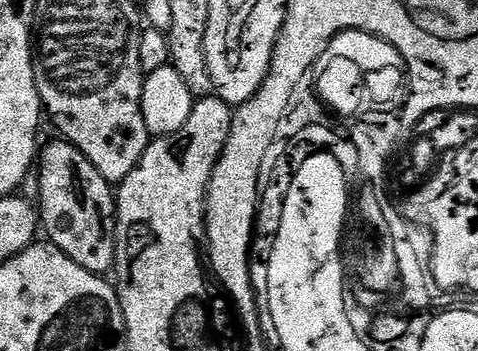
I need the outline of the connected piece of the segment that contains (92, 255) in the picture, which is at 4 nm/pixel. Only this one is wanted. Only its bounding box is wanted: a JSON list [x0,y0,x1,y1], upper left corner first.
[38,139,116,275]

